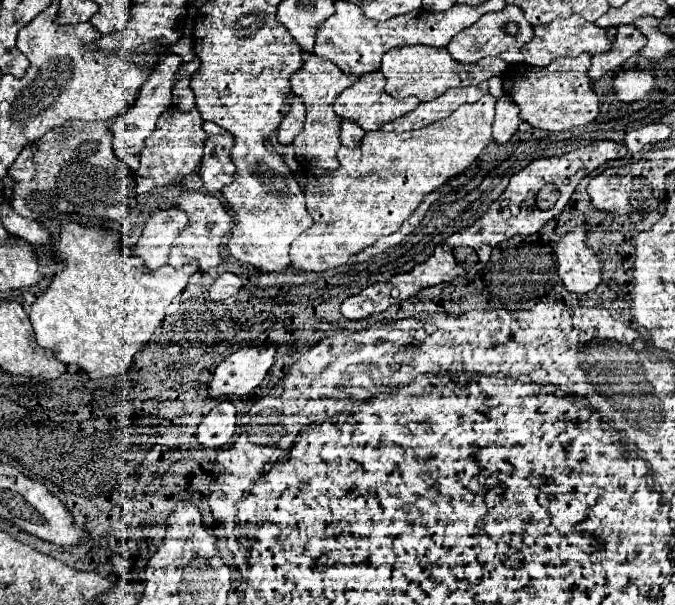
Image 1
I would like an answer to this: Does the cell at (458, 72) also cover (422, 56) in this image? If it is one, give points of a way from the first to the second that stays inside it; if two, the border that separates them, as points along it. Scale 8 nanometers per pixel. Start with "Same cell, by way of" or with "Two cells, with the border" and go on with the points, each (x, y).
Same cell, by way of (441, 58)

